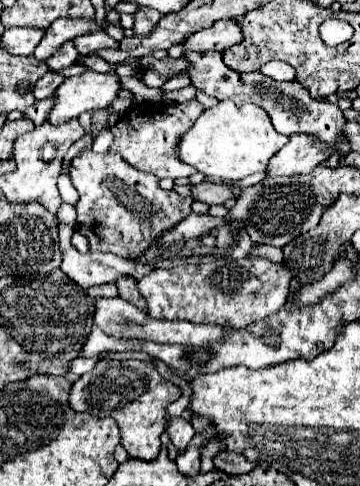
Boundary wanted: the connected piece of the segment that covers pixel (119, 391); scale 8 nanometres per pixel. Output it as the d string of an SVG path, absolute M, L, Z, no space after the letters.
M98 362L94 370L80 376L68 394L68 404L76 412L90 412L98 418L114 418L120 428L120 442L132 458L156 460L160 434L164 432L166 406L182 396L180 388L164 380L150 362Z

